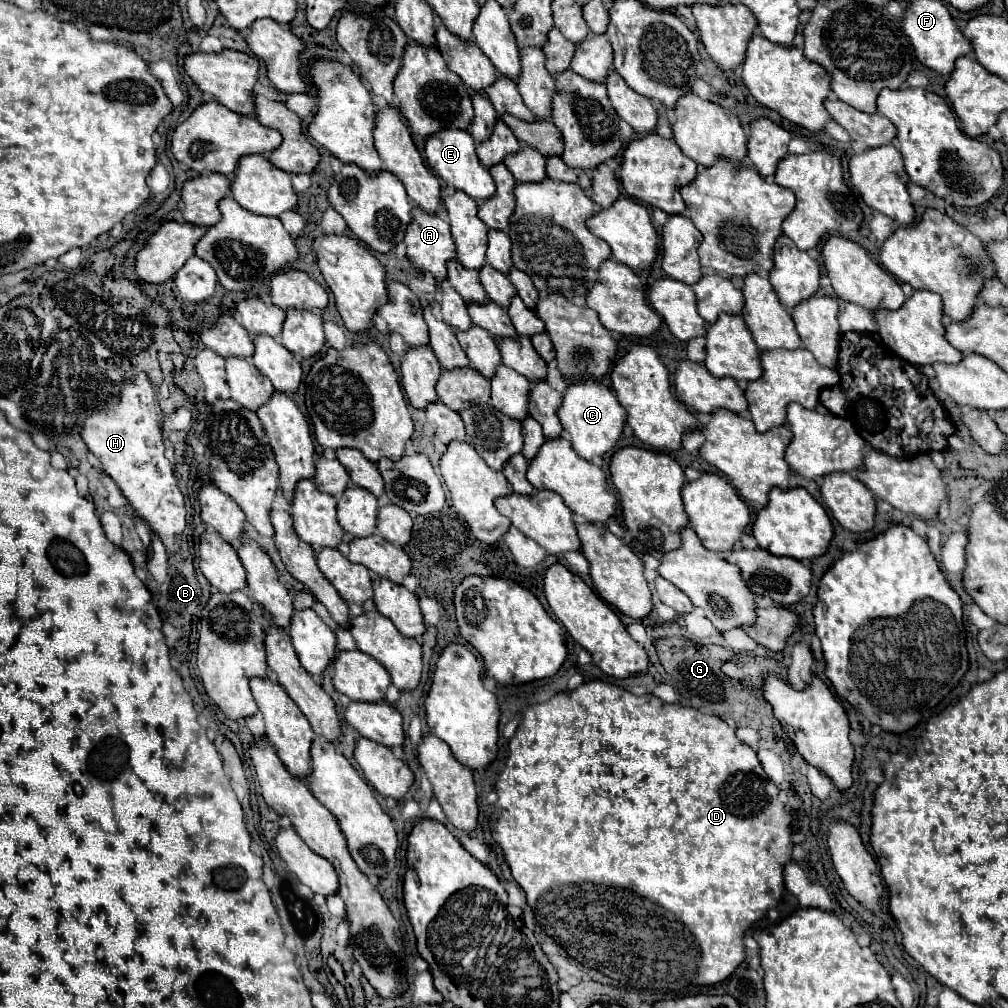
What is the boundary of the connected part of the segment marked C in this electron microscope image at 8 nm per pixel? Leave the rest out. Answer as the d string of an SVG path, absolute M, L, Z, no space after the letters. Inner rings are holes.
M588 379L588 381L576 381L566 387L562 405L558 407L558 417L560 417L564 433L570 439L574 451L582 459L592 459L594 455L602 457L616 445L616 441L622 435L626 411L618 403L612 389L608 389L606 385L602 385L598 381Z

